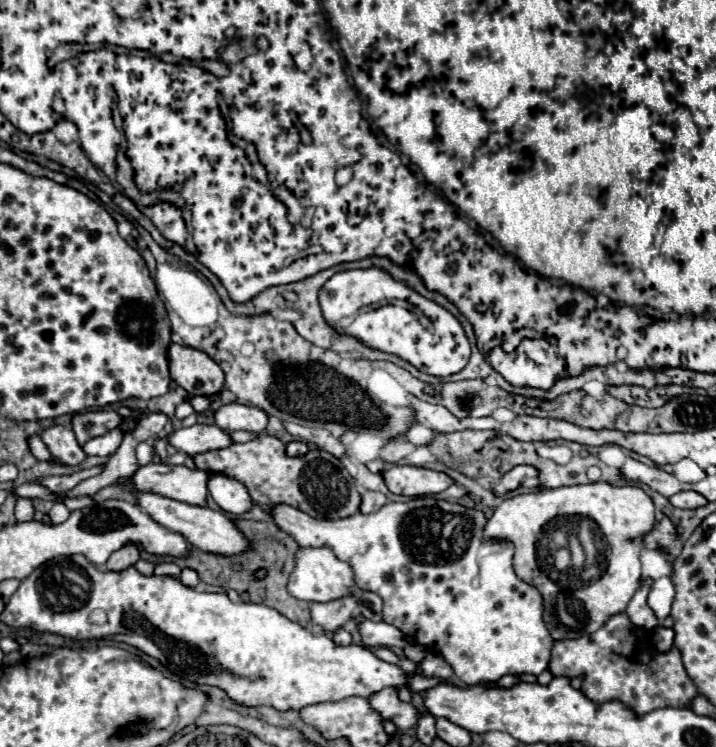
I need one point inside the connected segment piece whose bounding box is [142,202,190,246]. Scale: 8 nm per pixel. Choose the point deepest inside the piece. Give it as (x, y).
(167, 218)

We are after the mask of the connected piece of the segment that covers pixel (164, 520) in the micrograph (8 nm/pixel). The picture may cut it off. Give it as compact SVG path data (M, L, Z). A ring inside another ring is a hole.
M132 492L138 498L140 508L160 526L164 526L170 532L182 534L192 546L196 546L202 552L232 556L232 552L242 552L248 548L248 540L238 532L238 528L232 524L232 520L224 512L216 512L212 508L192 506L186 502L178 502L166 496L156 496L150 492Z

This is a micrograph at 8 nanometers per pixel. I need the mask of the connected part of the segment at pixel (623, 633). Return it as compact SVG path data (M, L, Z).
M626 612L610 616L602 624L602 628L598 628L592 634L584 634L580 638L556 640L552 646L552 658L550 658L548 670L552 672L552 676L580 676L582 678L580 692L586 698L590 698L596 704L620 700L626 706L630 706L636 716L644 716L656 708L666 708L666 706L688 708L692 704L692 700L698 696L698 690L696 690L694 682L690 680L690 676L686 674L686 668L682 664L680 650L672 646L668 652L662 652L662 656L660 656L650 642L650 632L634 626Z

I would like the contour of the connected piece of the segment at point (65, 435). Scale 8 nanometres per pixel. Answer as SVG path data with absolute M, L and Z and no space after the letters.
M54 424L54 426L50 426L50 428L44 428L44 430L40 432L40 438L42 438L44 444L48 446L50 454L52 454L56 460L64 462L64 464L76 466L76 464L80 464L80 462L86 458L84 450L82 450L80 444L76 442L76 436L74 436L74 432L72 432L70 426Z

